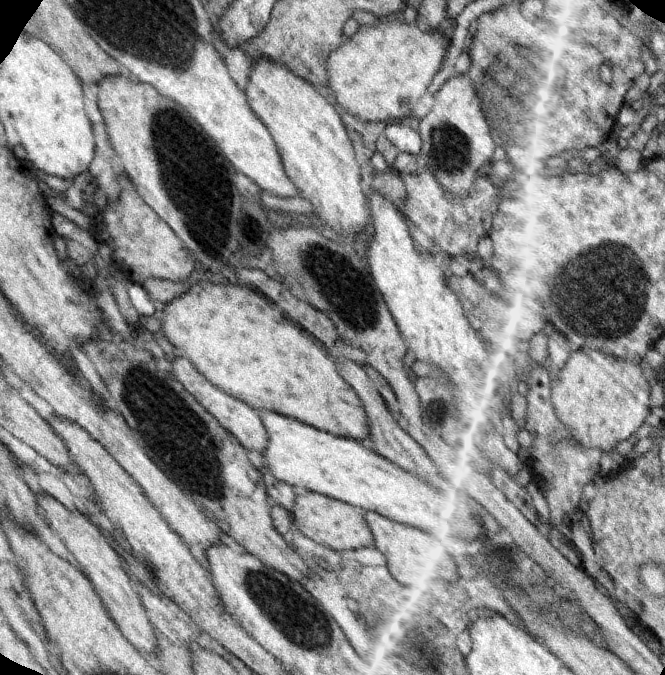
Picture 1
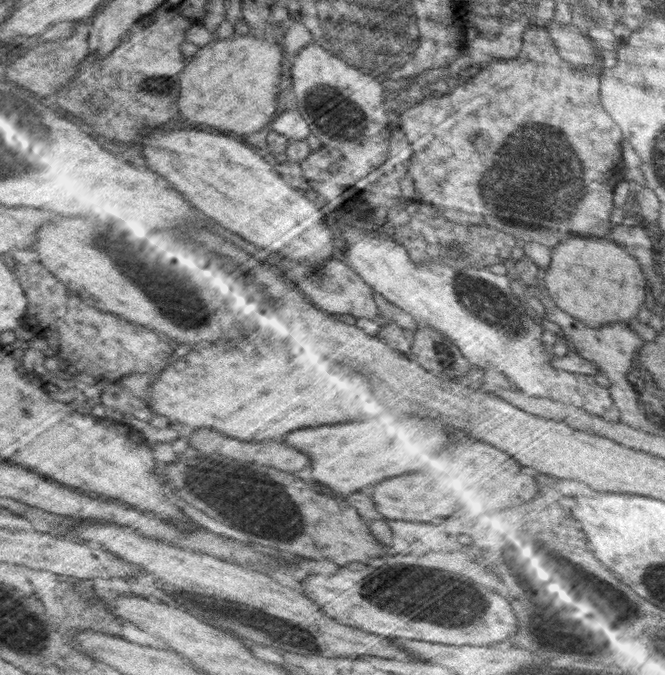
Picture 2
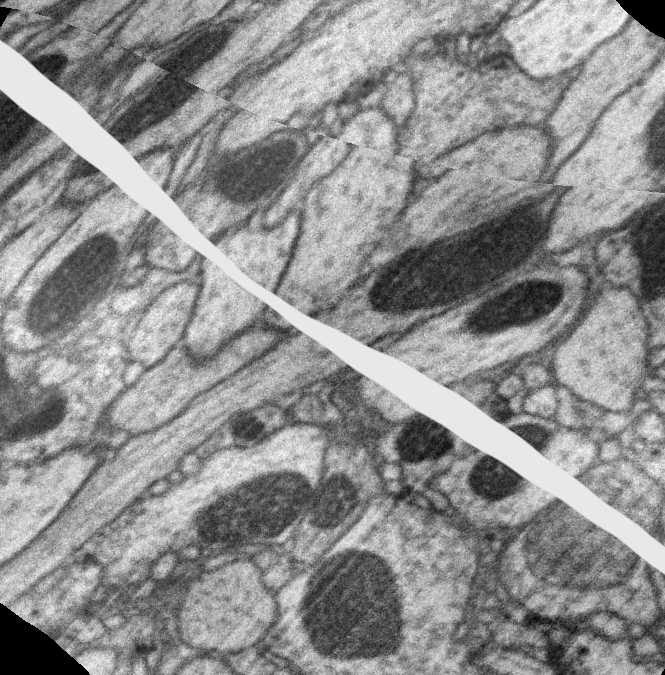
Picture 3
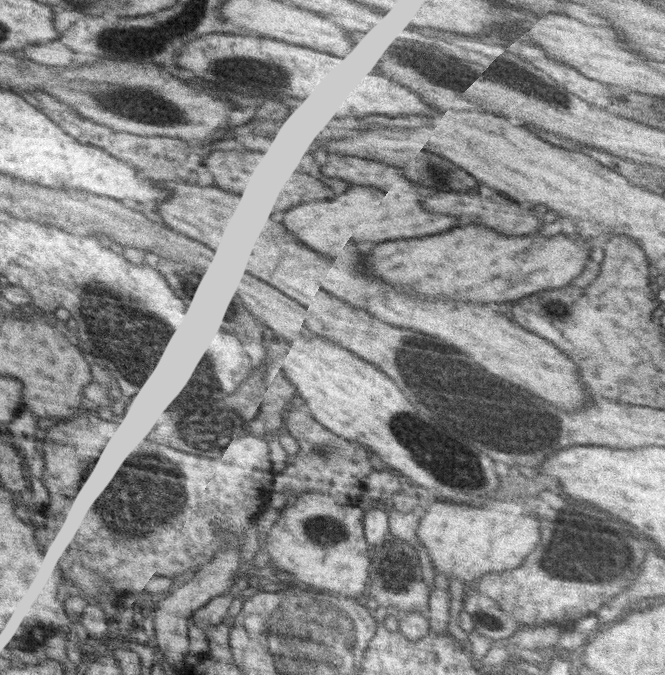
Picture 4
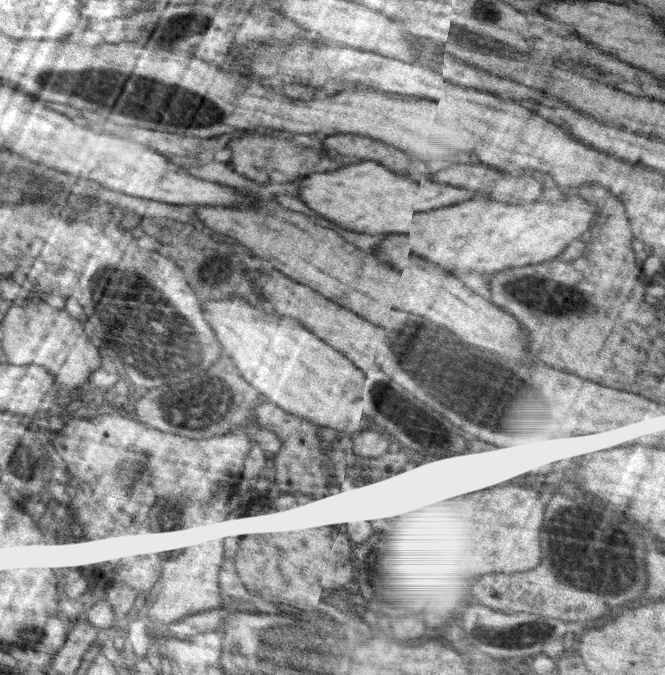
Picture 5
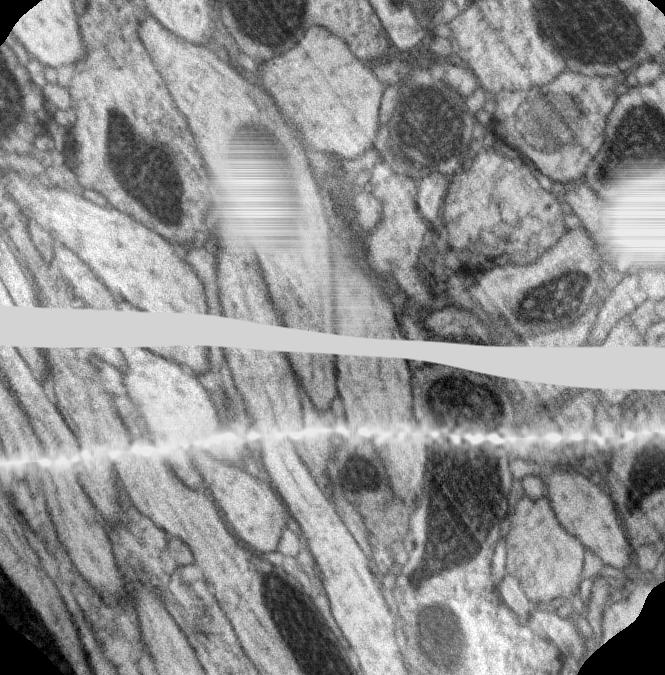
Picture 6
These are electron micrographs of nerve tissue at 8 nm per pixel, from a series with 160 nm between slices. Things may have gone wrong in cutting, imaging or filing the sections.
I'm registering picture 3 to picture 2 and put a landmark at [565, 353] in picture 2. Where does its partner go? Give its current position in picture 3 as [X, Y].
[195, 549]

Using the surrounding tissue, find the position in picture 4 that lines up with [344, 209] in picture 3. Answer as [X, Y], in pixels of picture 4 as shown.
[453, 268]

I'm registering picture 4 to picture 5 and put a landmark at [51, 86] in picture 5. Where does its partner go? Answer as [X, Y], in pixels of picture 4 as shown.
[44, 92]

